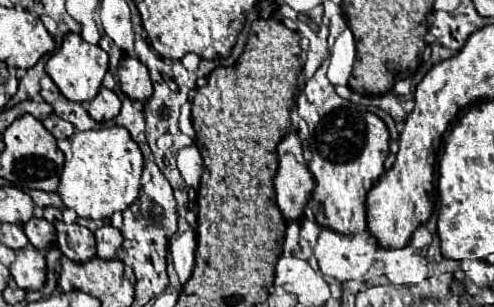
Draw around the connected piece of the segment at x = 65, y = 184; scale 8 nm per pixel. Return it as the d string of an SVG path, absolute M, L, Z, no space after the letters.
M105 127L91 131L75 131L73 137L57 143L65 153L65 167L57 193L63 203L79 217L107 219L115 211L125 211L139 193L143 171L143 155L125 127Z

